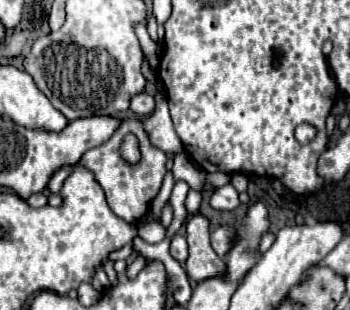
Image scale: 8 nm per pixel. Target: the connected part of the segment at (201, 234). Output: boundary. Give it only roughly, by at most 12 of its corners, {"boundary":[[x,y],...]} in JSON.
{"boundary":[[207,216],[187,218],[189,258],[185,270],[195,282],[225,270],[209,246]]}

